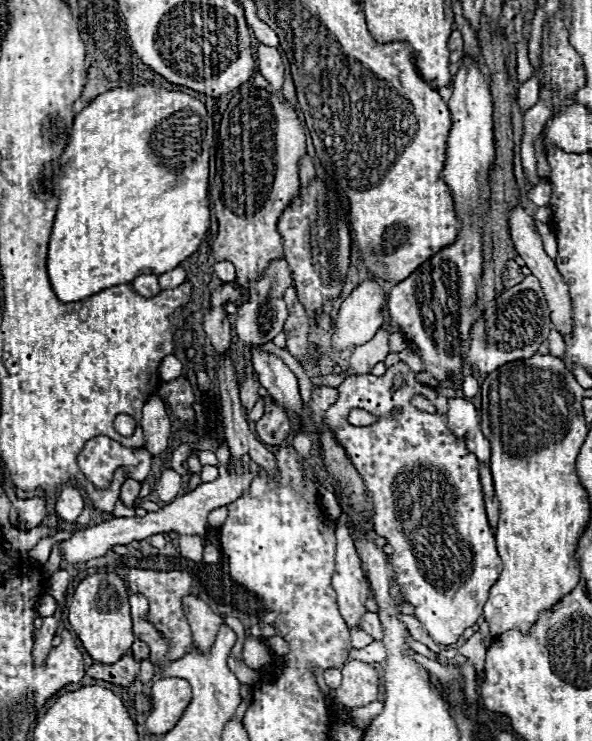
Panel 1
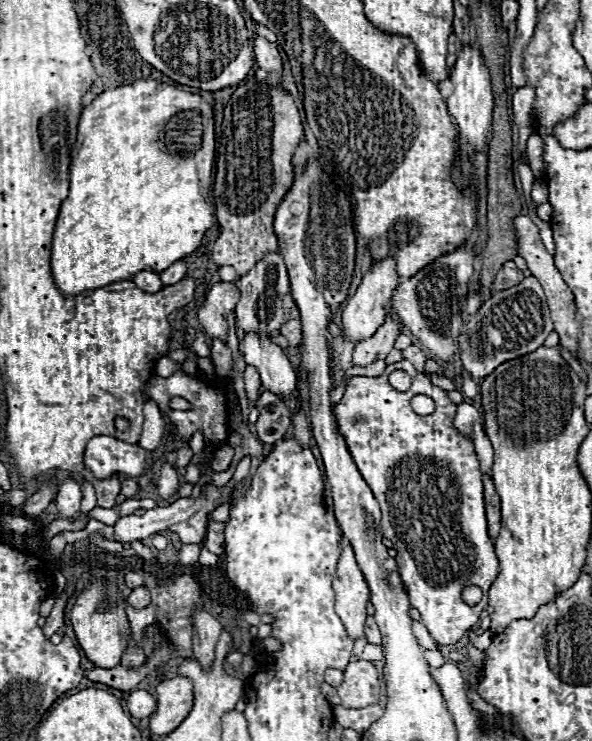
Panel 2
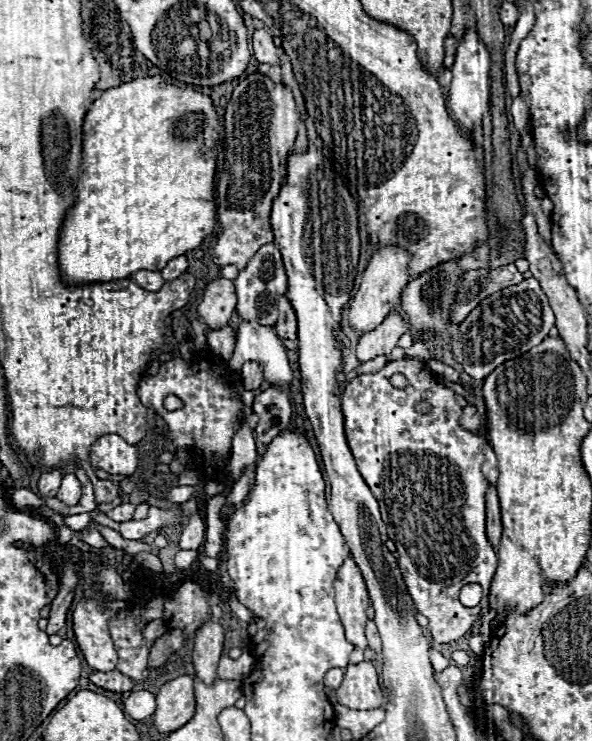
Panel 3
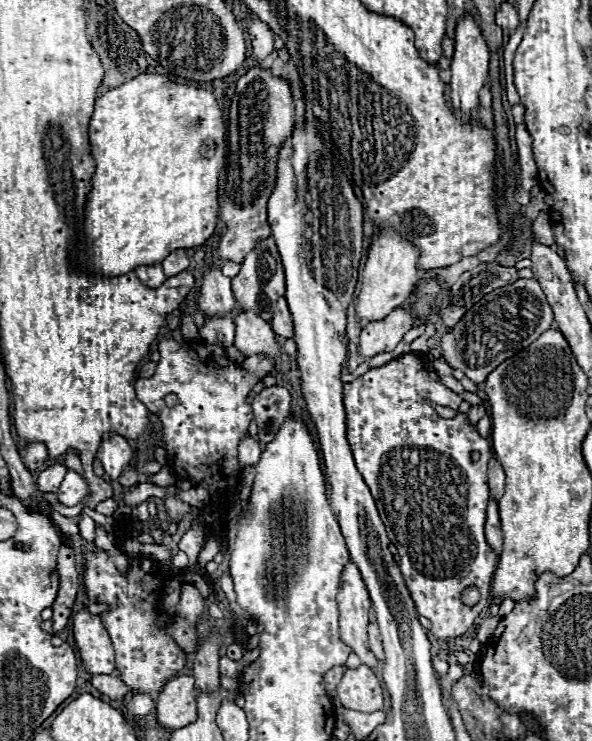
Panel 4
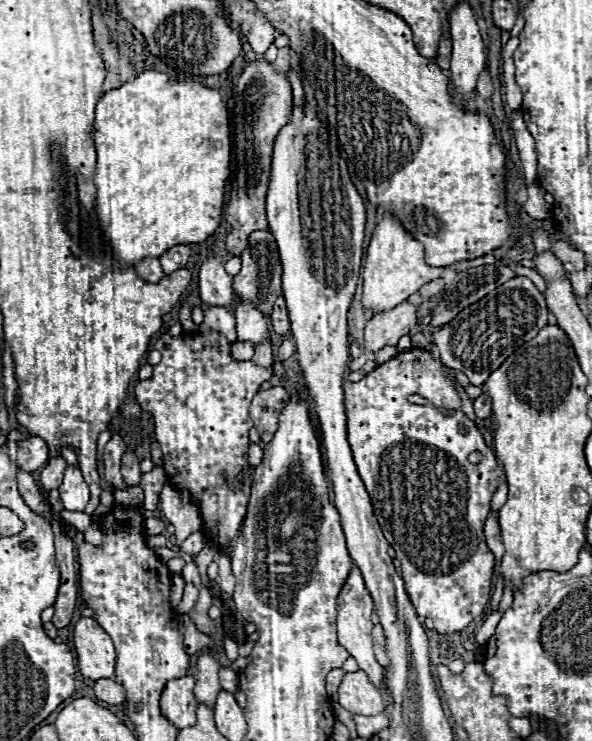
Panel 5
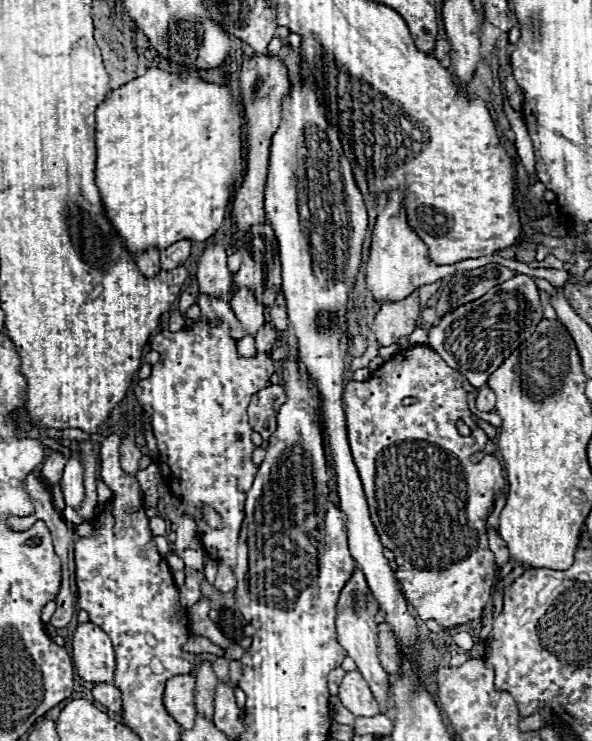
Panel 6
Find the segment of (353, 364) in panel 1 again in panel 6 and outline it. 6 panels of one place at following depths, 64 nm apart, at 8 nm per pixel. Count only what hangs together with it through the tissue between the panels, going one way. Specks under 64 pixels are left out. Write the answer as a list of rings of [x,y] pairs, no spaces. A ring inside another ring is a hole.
[[[412,292],[402,302],[384,304],[372,322],[370,332],[374,332],[378,346],[392,346],[402,336],[412,334],[418,316],[420,316],[418,292]]]

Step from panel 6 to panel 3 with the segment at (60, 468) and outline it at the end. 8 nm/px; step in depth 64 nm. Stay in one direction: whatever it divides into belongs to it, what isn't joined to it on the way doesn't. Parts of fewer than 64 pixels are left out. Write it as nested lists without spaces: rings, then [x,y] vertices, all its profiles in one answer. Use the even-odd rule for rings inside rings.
[[[52,470],[48,474],[42,474],[40,480],[38,480],[38,490],[40,494],[44,496],[56,496],[58,492],[58,486],[60,486],[60,480],[62,480],[62,472],[60,470]]]

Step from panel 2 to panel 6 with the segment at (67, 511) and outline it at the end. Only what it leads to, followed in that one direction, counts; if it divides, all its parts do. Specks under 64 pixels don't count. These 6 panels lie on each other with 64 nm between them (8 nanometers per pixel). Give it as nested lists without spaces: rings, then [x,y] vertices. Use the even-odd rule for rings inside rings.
[[[72,454],[72,458],[68,460],[68,464],[64,468],[64,478],[62,478],[64,500],[66,500],[66,506],[70,506],[70,508],[78,508],[84,502],[82,474],[84,474],[84,468],[80,464],[80,456]]]

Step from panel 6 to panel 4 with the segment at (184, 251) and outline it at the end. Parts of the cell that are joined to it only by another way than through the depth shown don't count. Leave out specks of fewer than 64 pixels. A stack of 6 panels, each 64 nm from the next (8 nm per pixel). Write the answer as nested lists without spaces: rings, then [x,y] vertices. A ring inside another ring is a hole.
[[[176,250],[172,252],[164,262],[162,262],[162,268],[164,268],[164,276],[166,278],[172,278],[180,272],[184,272],[188,268],[188,256],[184,250]]]

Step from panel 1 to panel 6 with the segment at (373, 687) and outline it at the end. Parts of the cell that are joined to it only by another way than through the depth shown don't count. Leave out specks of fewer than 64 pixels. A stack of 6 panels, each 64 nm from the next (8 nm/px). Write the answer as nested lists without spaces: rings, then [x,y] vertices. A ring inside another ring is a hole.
[[[358,670],[348,672],[340,684],[338,692],[340,702],[354,714],[354,716],[376,716],[380,714],[380,704],[372,696],[368,682],[362,678]]]

